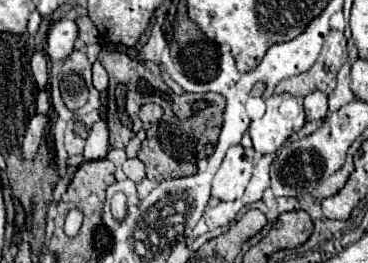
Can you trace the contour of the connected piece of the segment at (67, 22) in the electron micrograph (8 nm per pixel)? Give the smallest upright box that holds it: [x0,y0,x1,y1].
[46,18,78,58]

